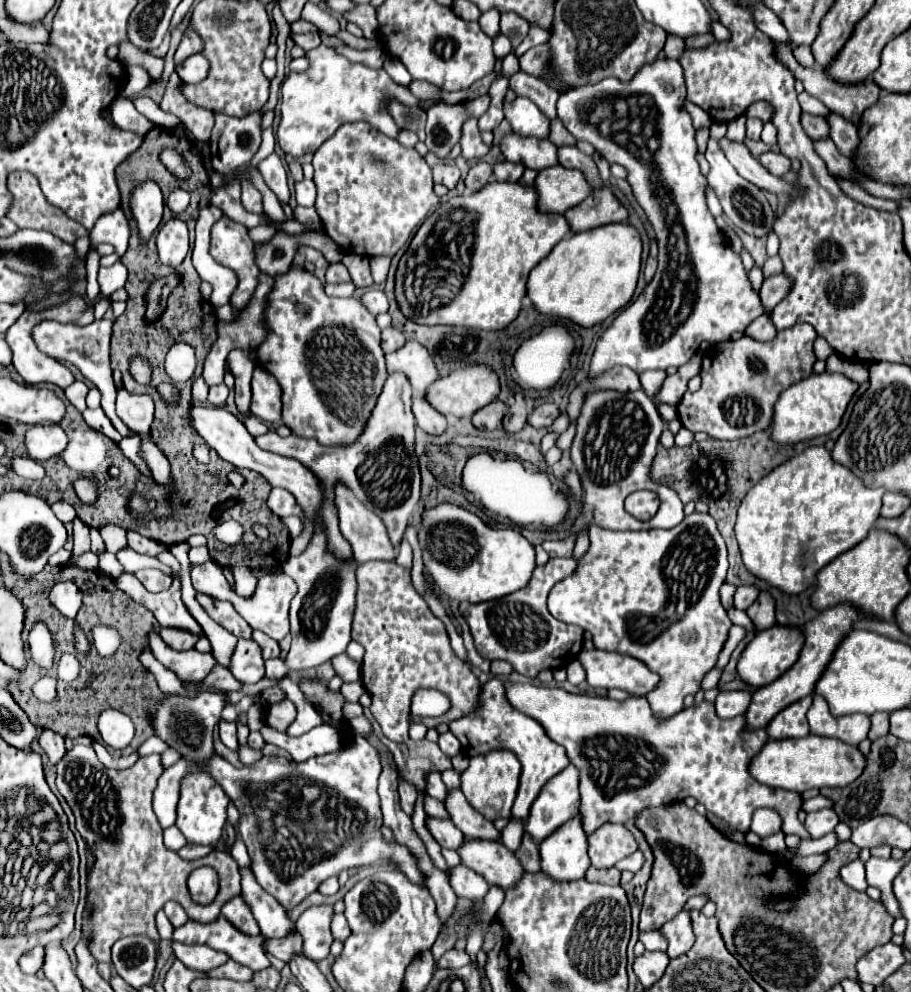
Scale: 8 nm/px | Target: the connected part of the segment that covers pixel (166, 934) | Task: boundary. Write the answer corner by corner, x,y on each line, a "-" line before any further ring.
162,910
156,914
156,926
158,926
158,934
160,934
160,938
170,940
170,934
174,932
174,926
170,924
170,920
166,918
166,914
164,914

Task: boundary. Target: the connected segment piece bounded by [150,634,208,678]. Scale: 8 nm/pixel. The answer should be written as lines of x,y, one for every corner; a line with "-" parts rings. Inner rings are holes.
152,634
150,636
150,646
154,652
154,658
162,662
168,670
172,670
180,678
204,678
208,672
206,664
206,654
198,650
186,650
186,652
176,652
168,648
160,636

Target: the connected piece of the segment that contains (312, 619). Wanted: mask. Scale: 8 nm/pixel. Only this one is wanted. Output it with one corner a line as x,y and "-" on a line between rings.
314,524
314,536
310,546
296,558
288,558
282,570
298,584
298,594
290,604
290,634
292,648
288,656
266,660
266,678
280,680
290,672
302,672
322,666
338,654
346,652
350,642
350,626
354,616
356,594
356,562
338,562
326,548
326,536
322,528

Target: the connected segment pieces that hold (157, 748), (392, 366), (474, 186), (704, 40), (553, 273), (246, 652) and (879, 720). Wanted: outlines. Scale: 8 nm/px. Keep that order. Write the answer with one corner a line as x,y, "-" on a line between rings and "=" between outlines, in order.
152,736
152,738
148,738
148,740
140,746
138,754
140,754
140,756
148,756
148,754
160,754
160,752
164,752
164,750
166,750
166,742
160,742
158,736
=
410,340
400,350
386,354
386,370
388,374
406,374
406,378
410,378
414,392
424,392
438,378
438,370
428,350
416,340
=
478,162
468,170
468,176
466,176
464,184
470,192
478,192
480,188
484,188
488,184
490,176
492,176
492,166
486,164
486,162
=
704,34
704,36
692,36
686,40
686,48
706,48
714,42
714,36
712,34
=
618,222
570,234
568,238
560,240
552,248
552,252
530,272
526,284
526,296
532,300
534,310
538,314
550,318
566,318
582,328
592,328
594,324
606,320
610,314
614,314
616,310
624,308
630,302
640,274
640,254
642,254
642,242
638,232
630,224
=
238,638
236,650
230,660
230,672
236,680
240,680
244,684
254,684
254,682
262,680
264,660
262,660
260,646
252,638
250,640
=
874,714
870,720
872,720
872,728
870,728
868,738
870,738
872,742
874,742
876,738
888,734
888,714

